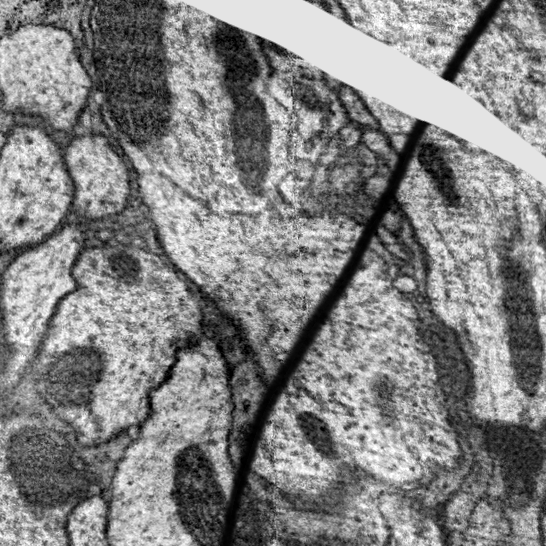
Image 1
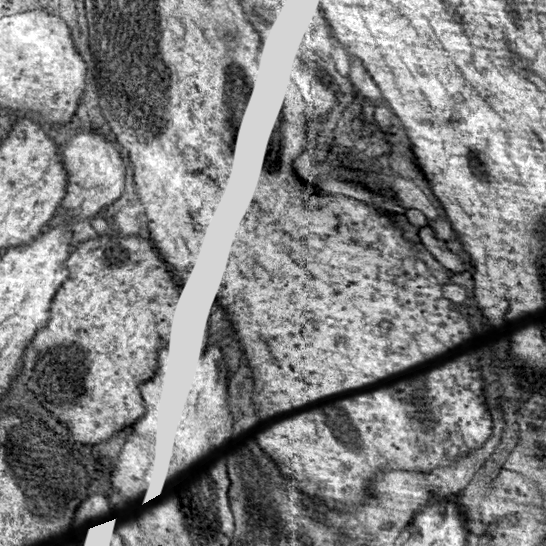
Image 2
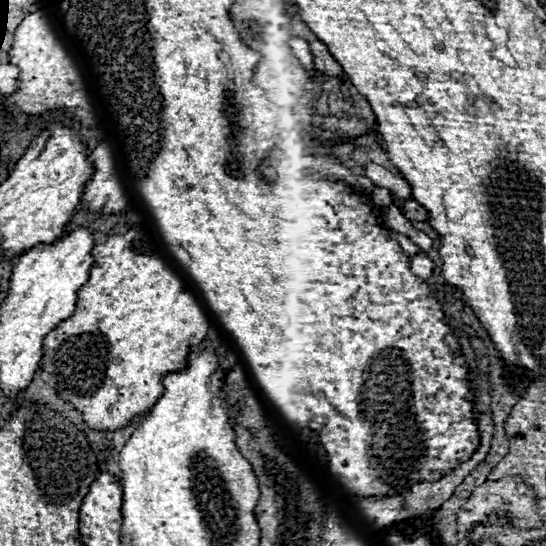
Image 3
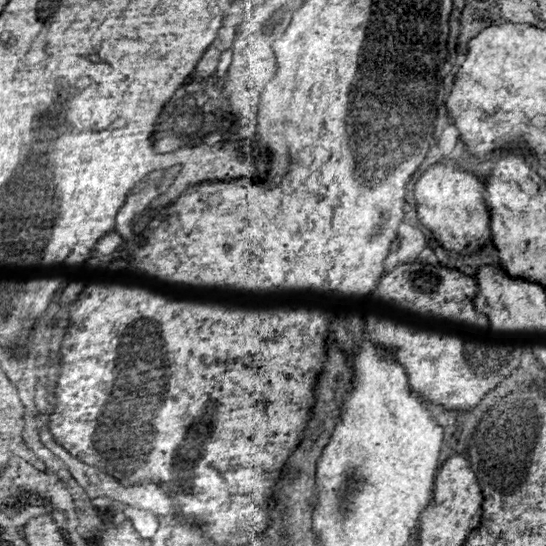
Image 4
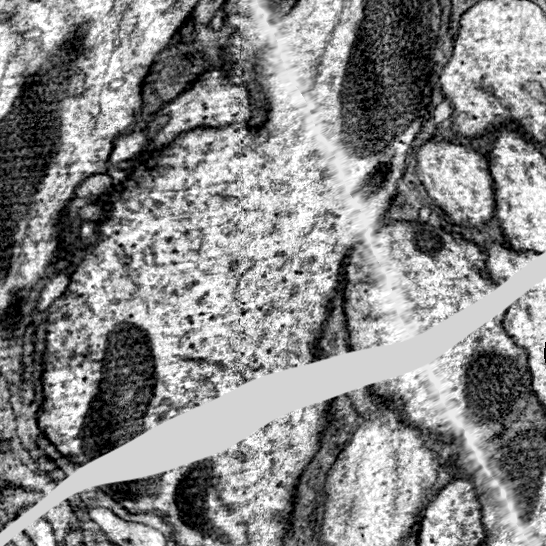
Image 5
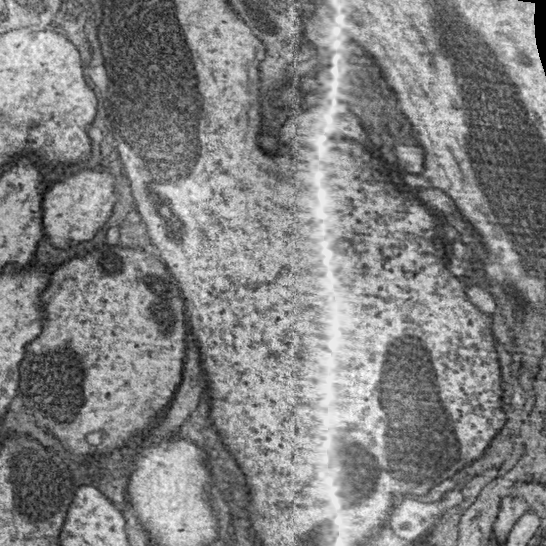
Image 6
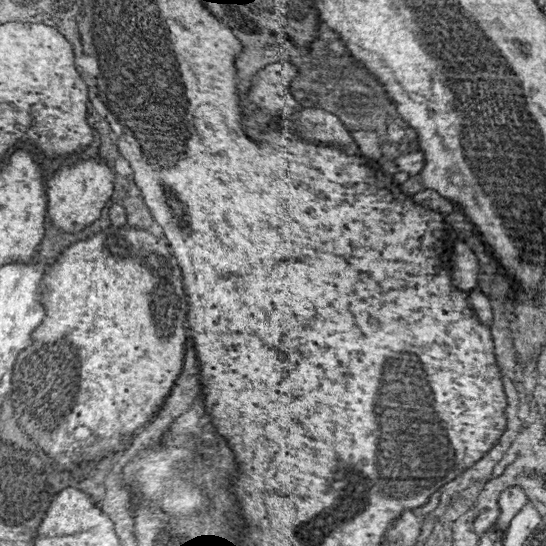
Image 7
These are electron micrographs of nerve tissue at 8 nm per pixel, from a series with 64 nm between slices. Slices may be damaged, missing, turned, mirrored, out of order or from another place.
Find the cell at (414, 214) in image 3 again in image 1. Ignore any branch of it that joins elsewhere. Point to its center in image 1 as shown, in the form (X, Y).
(391, 221)

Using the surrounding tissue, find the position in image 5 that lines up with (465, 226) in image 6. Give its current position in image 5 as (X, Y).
(66, 205)

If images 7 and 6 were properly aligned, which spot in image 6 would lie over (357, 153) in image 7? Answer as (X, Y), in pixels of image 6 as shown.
(361, 134)

